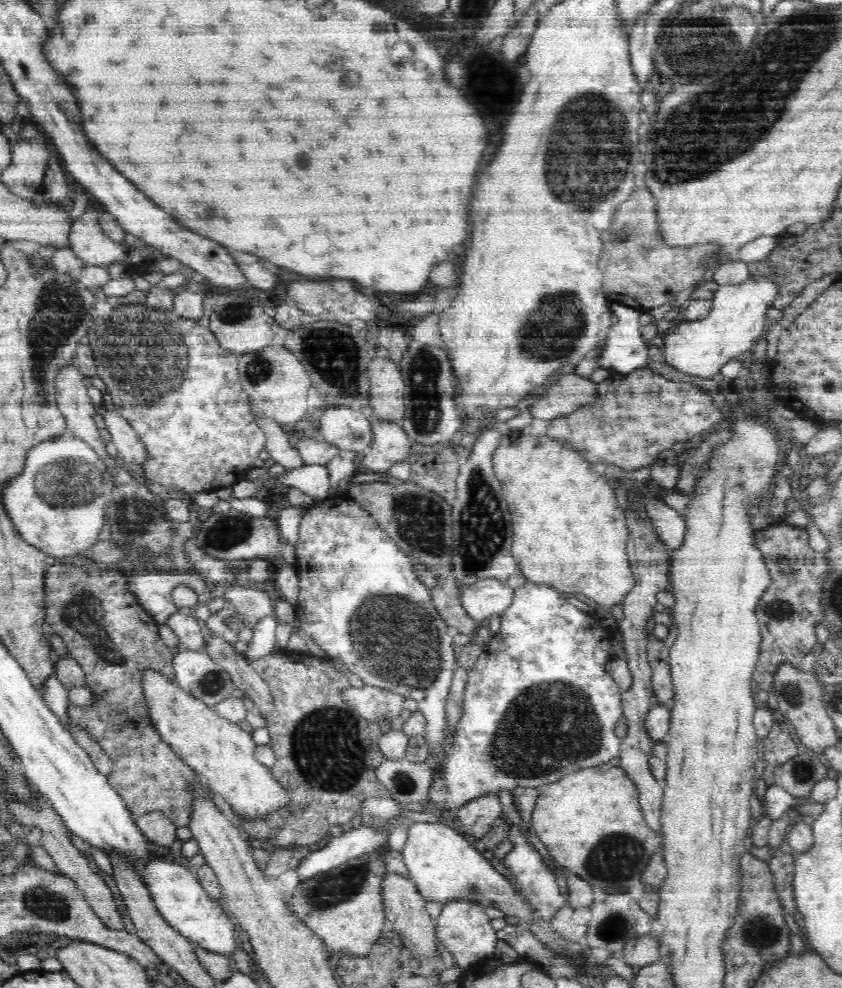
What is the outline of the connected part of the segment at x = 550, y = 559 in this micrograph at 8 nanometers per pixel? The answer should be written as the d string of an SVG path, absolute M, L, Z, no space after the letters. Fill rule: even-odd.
M537 424L525 430L514 428L509 435L502 435L494 452L493 470L513 517L512 559L517 561L527 581L551 586L562 594L584 594L600 604L602 610L597 611L606 616L600 623L615 627L612 606L623 605L624 597L631 592L635 582L626 550L629 536L628 528L625 528L626 515L618 506L616 494L601 468L586 461L585 454L576 449L572 441L556 440L558 437L548 436L544 429L543 425ZM602 570L606 570L610 578L602 578Z

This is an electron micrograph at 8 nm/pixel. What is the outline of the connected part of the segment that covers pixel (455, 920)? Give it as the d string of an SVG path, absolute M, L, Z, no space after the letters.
M469 899L452 900L444 904L437 920L437 937L442 940L442 946L452 955L456 965L462 971L466 971L475 963L493 958L499 941L496 930L490 926L491 918L485 913L485 908L479 902L472 904Z

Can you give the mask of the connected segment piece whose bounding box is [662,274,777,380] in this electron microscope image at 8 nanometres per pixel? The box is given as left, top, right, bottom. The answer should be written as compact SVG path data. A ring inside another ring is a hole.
M748 276L742 284L726 284L713 287L713 307L702 320L679 319L666 334L663 356L665 363L674 370L692 378L712 378L720 374L720 368L740 354L752 350L754 343L766 333L767 312L776 298L776 283L767 277L755 279Z

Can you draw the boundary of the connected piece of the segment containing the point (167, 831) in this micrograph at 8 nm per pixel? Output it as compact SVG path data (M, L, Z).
M152 811L136 817L137 827L145 833L151 842L169 847L176 840L177 825L173 823L163 812Z

